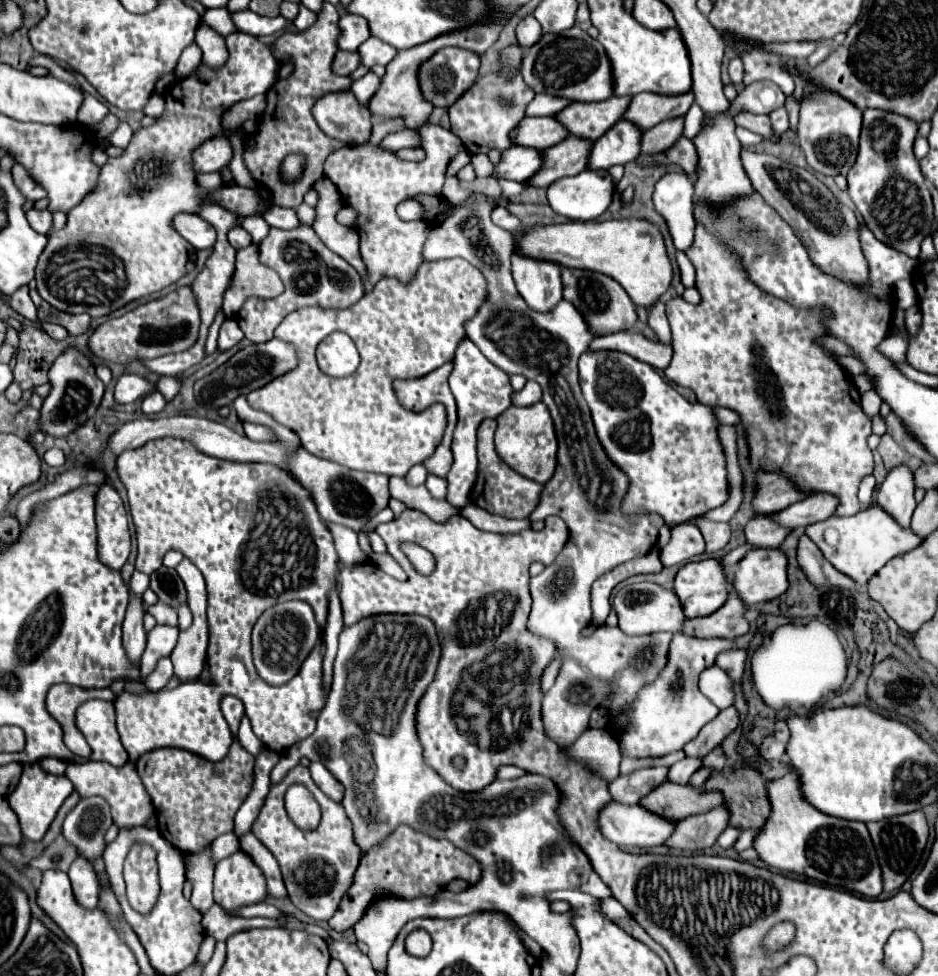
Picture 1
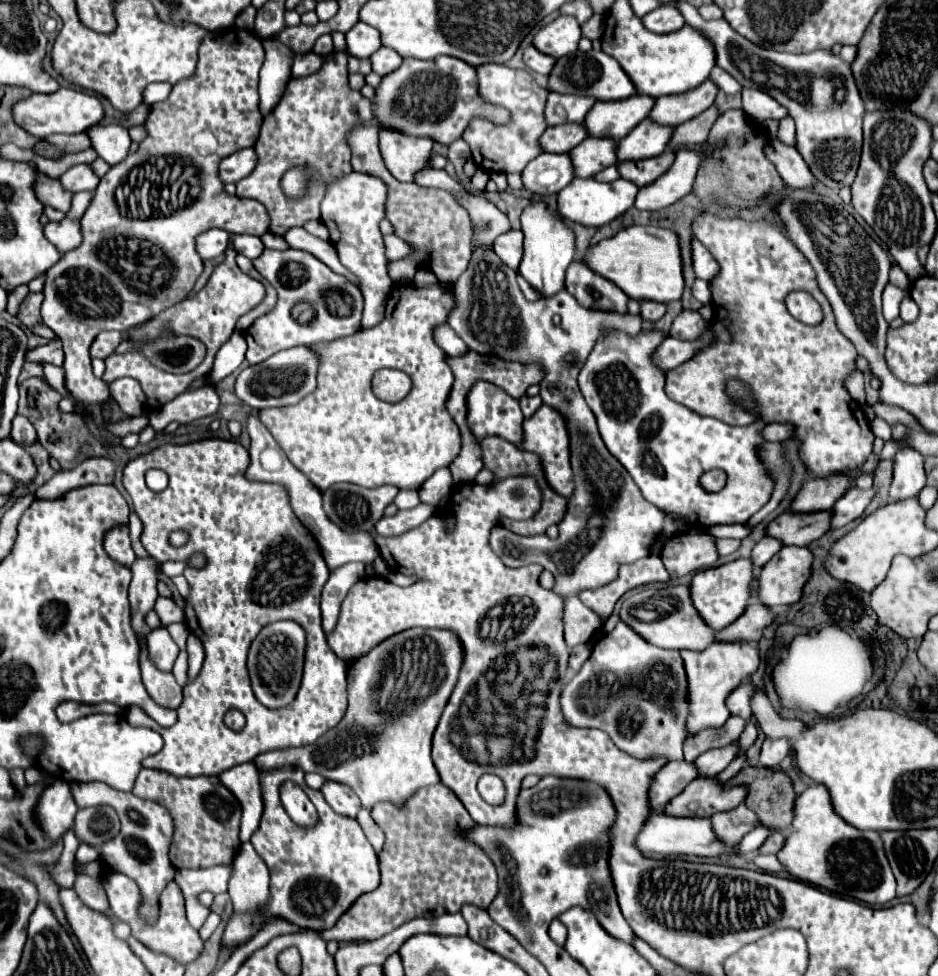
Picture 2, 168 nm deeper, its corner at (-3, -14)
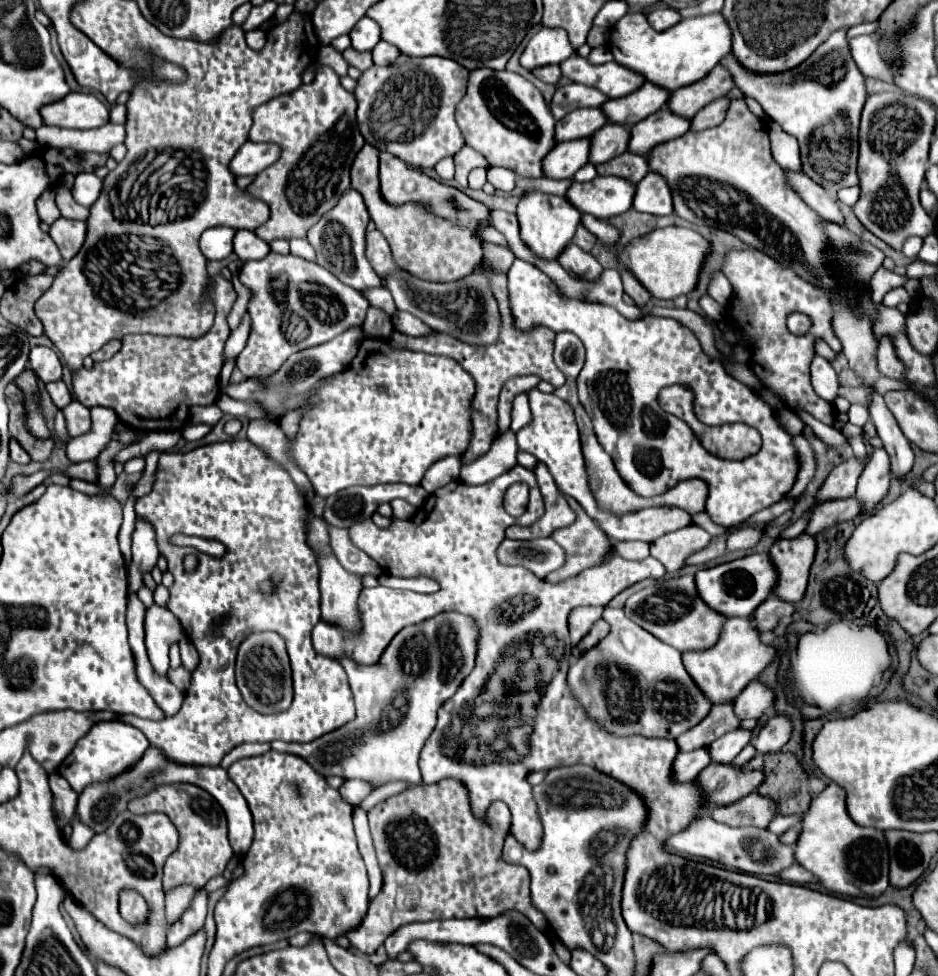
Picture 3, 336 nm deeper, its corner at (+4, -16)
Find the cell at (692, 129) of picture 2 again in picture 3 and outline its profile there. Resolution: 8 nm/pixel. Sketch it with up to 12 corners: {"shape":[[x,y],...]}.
{"shape":[[717,98],[691,118],[691,130],[719,126],[729,100]]}

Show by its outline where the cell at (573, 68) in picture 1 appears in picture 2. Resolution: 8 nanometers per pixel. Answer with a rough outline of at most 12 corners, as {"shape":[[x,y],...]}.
{"shape":[[602,50],[558,58],[548,90],[624,100],[636,86]]}

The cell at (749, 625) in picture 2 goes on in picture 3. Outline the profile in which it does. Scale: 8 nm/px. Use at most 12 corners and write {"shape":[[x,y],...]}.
{"shape":[[769,596],[753,612],[757,632],[769,632],[783,616],[793,604]]}

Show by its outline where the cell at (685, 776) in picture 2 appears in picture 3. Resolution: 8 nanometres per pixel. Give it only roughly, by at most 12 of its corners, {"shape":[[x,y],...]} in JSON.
{"shape":[[707,748],[679,754],[673,760],[673,780],[697,778],[709,766]]}

